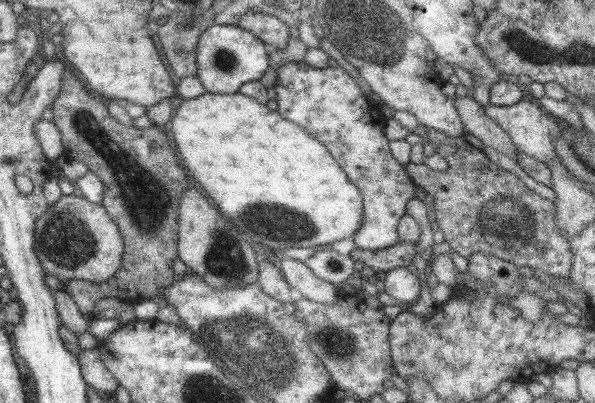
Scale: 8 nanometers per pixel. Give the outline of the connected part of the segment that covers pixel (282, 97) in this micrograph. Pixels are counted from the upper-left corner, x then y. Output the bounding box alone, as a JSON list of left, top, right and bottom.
[273,60,415,251]

